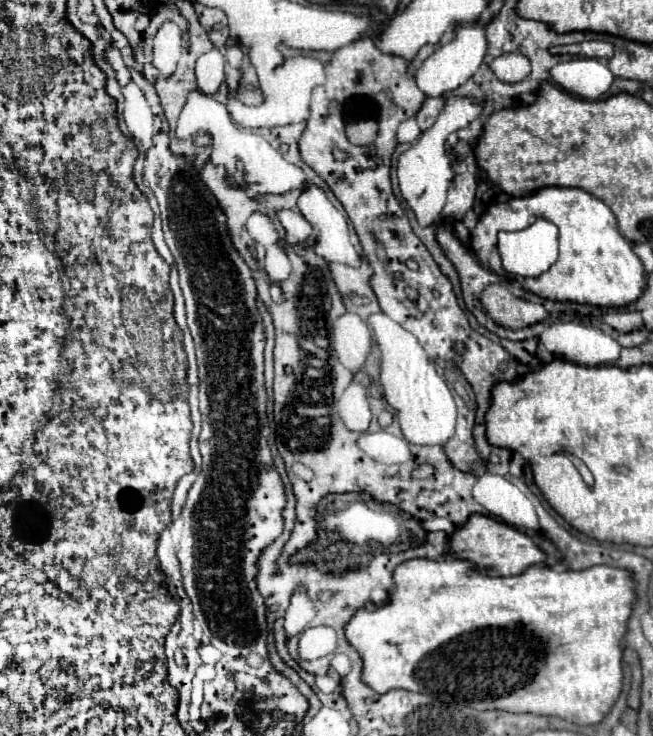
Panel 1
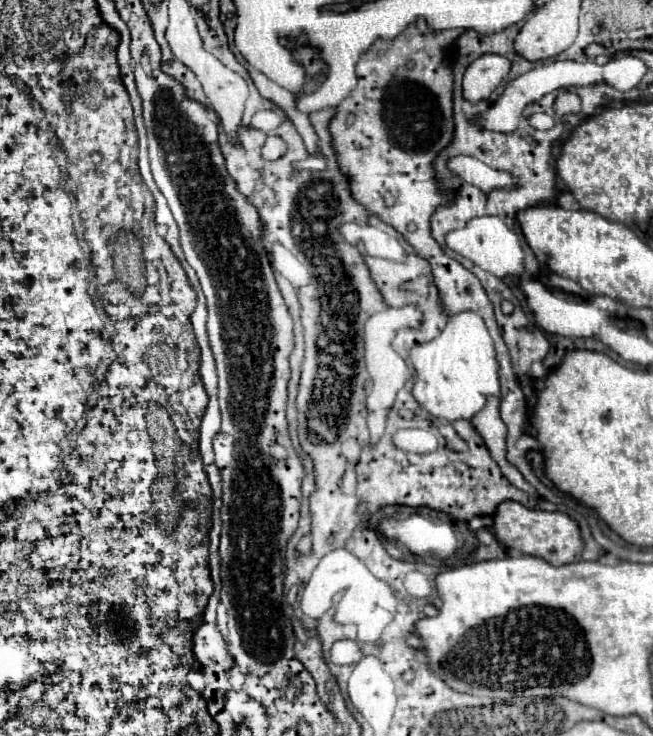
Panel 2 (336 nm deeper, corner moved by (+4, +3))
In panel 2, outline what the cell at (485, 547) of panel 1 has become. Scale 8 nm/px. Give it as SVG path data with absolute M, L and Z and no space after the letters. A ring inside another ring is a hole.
M505 501L505 503L501 503L497 507L493 531L495 531L497 539L509 551L525 553L525 555L533 555L533 557L541 557L541 559L549 561L551 565L573 563L581 555L583 545L585 545L577 521L571 519L567 513L527 509L525 505L515 503L515 501Z

